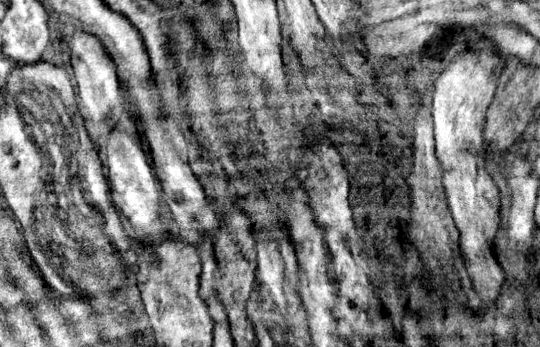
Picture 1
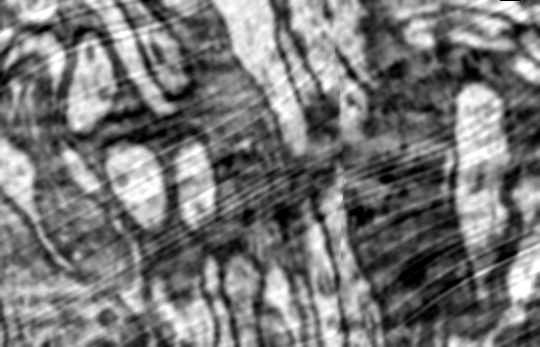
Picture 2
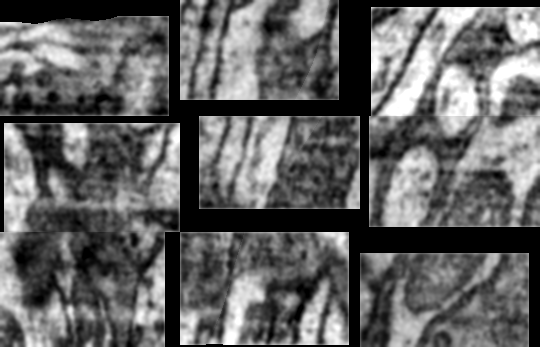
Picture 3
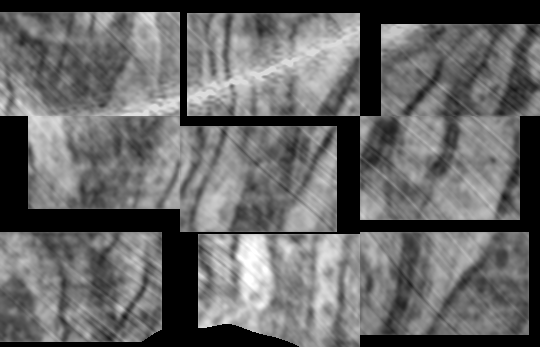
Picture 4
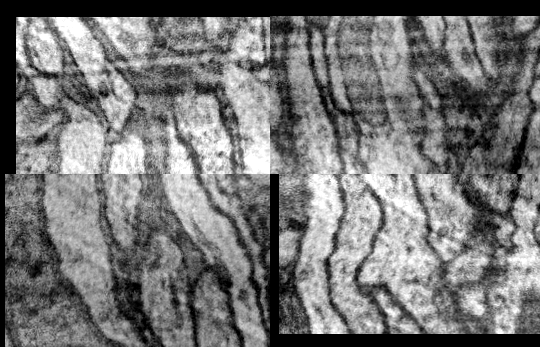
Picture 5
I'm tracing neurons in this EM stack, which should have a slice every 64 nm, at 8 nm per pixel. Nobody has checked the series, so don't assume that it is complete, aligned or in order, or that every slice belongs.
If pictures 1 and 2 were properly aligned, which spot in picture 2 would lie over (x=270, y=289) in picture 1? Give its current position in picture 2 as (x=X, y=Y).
(x=273, y=298)

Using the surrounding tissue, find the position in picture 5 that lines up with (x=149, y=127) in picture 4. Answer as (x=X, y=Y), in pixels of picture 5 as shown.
(x=440, y=170)

